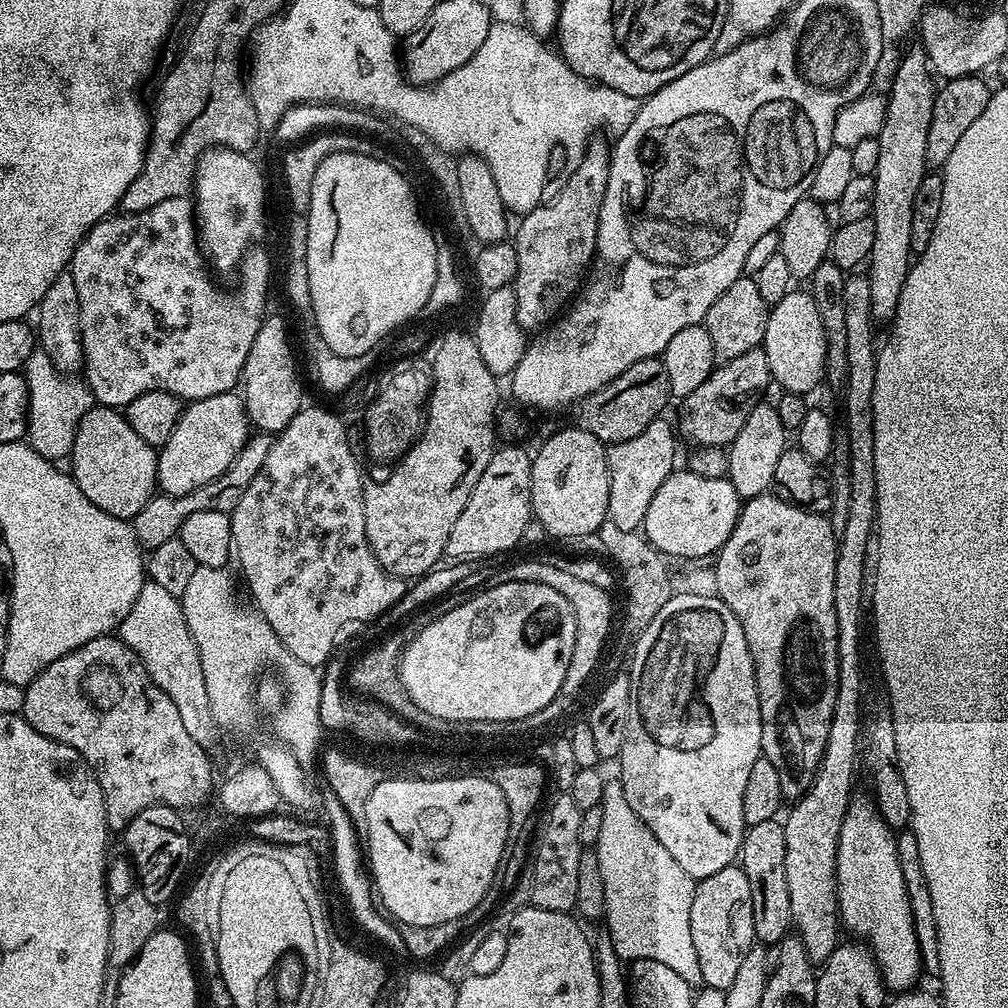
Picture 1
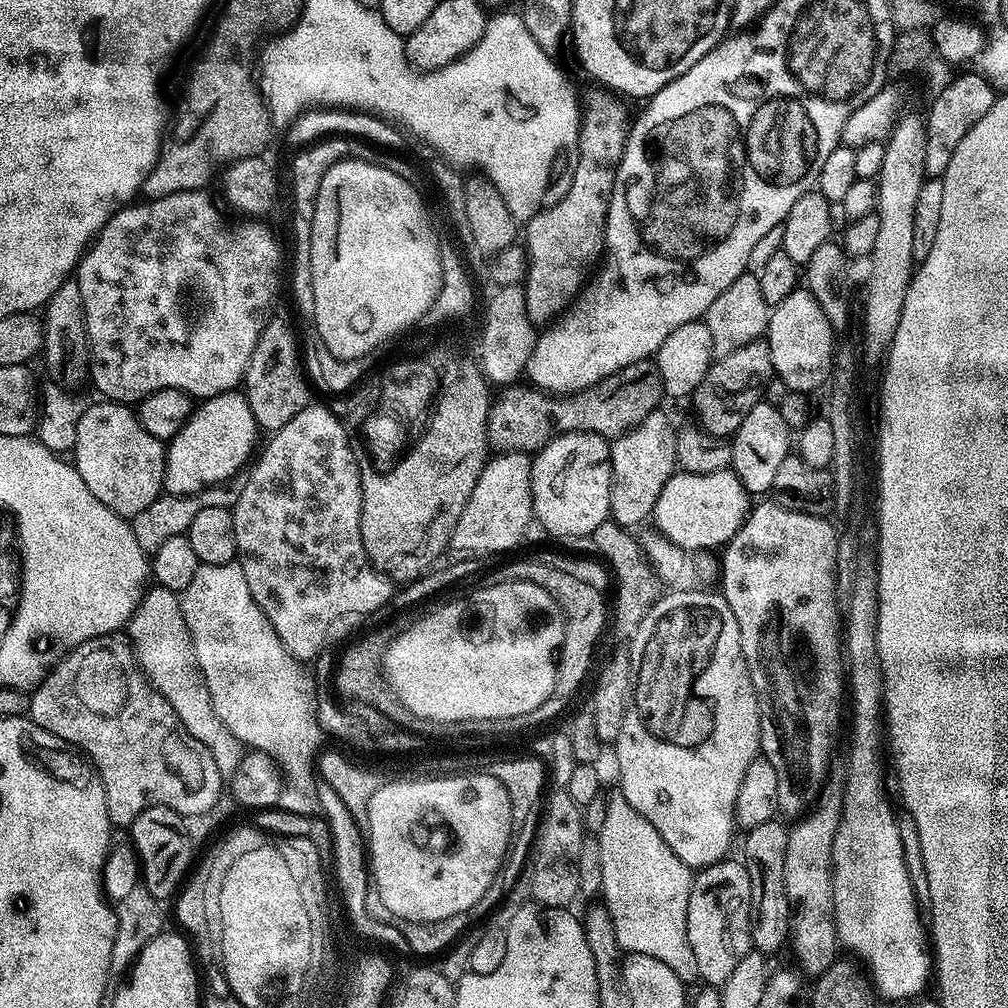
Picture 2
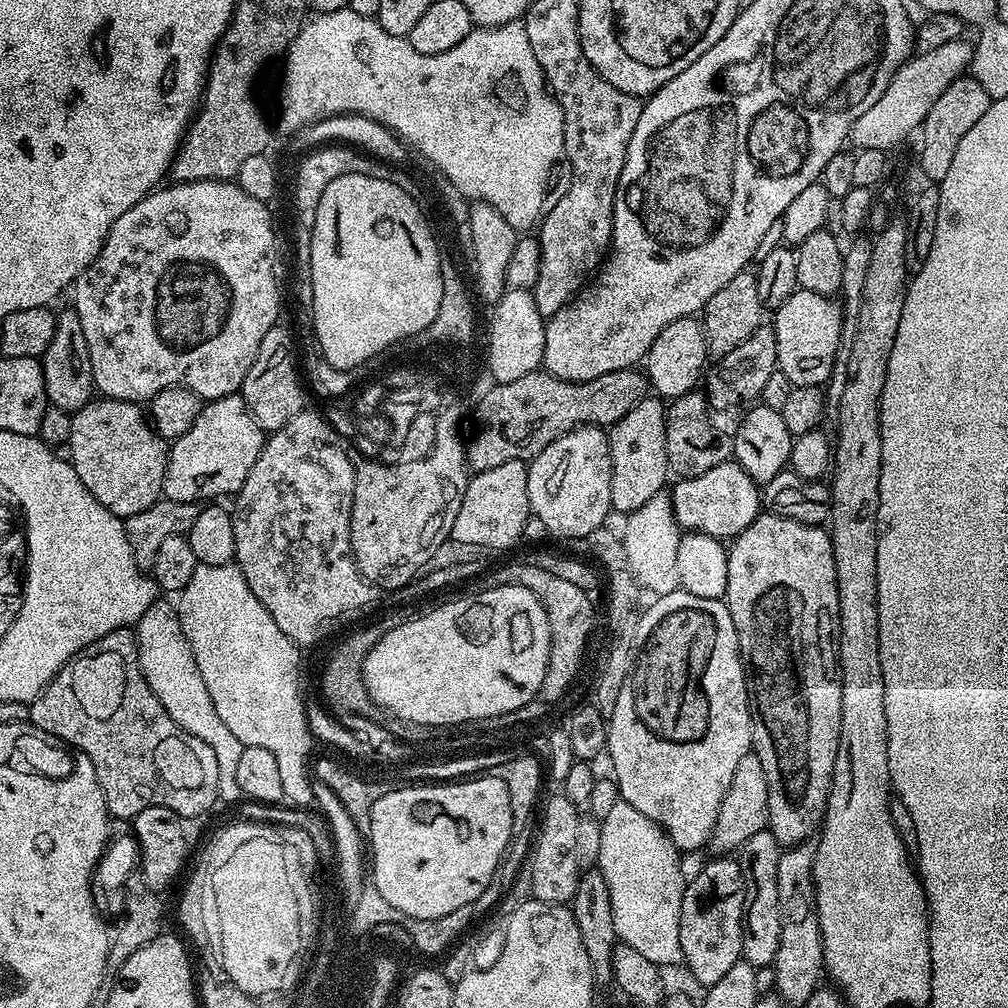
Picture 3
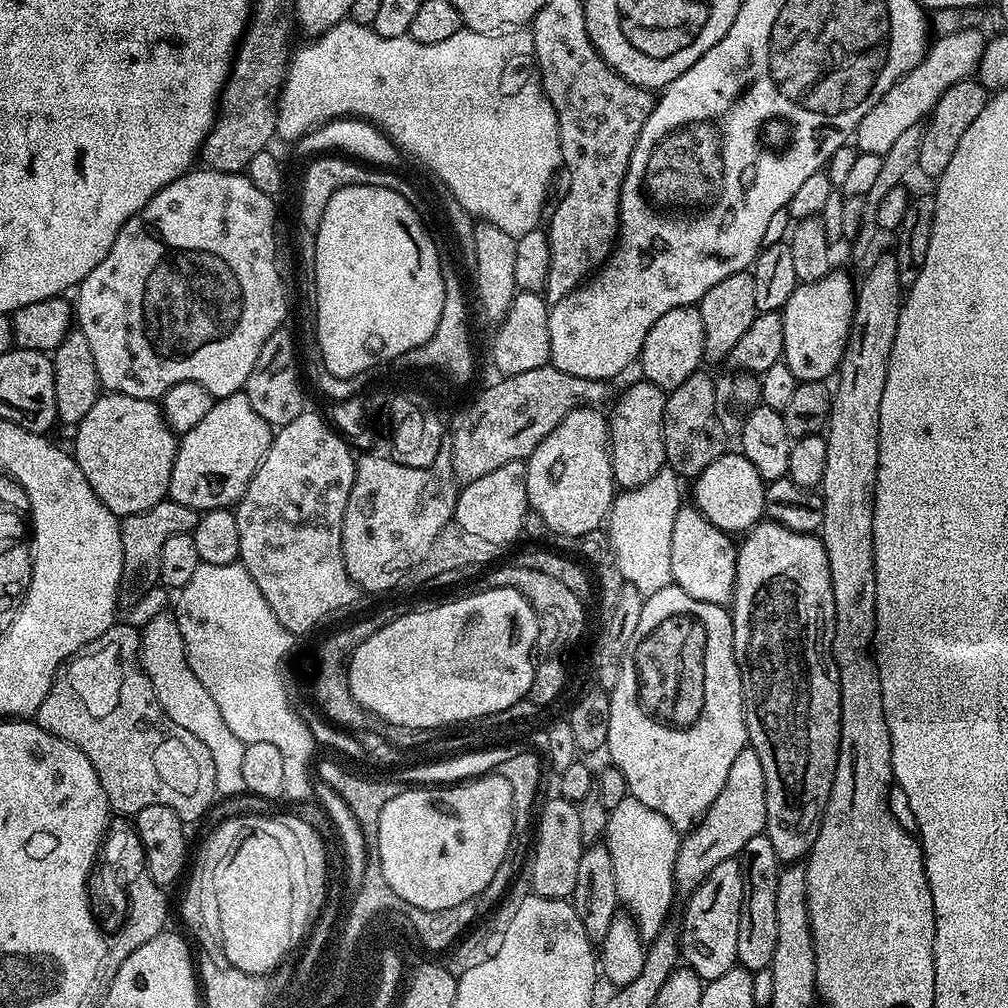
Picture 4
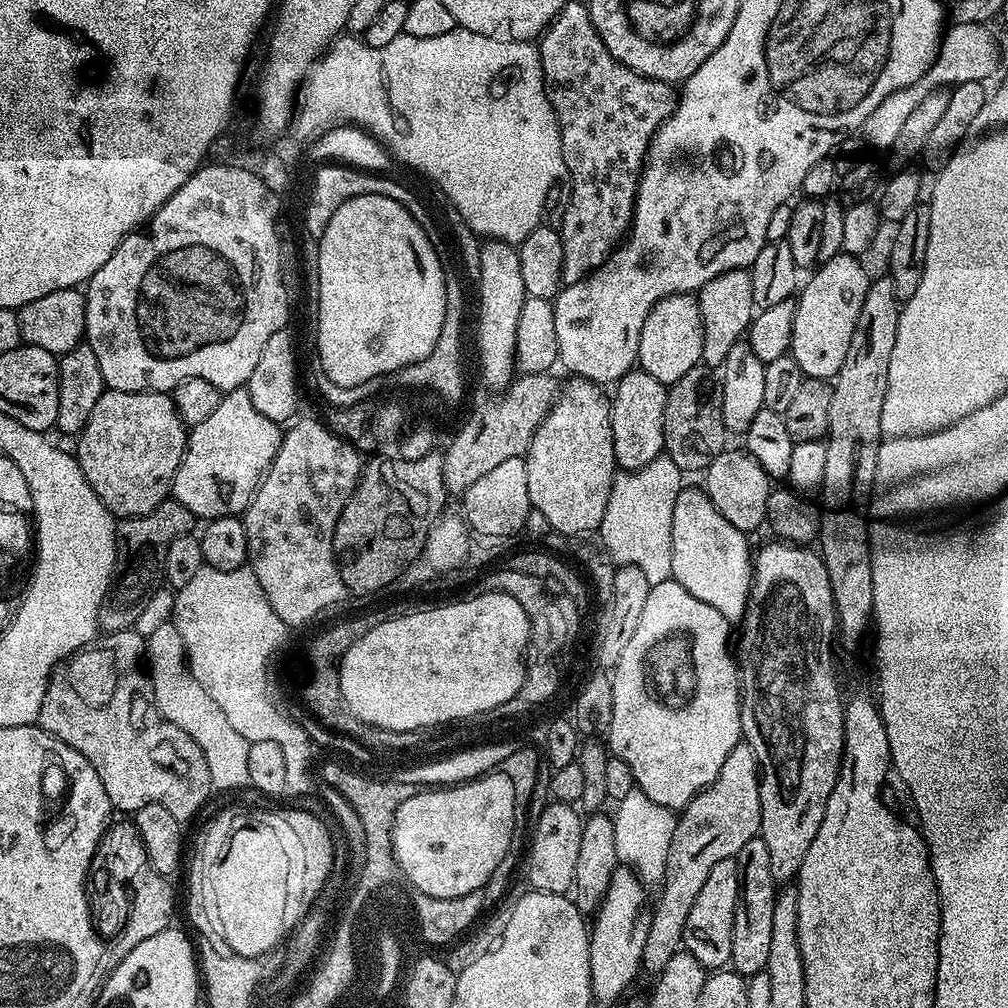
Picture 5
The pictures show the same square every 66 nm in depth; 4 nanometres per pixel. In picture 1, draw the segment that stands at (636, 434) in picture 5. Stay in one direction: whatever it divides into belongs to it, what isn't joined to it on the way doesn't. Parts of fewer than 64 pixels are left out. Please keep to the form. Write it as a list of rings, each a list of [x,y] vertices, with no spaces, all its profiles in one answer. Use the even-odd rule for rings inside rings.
[[[657,418],[629,440],[611,445],[608,453],[608,519],[614,526],[631,532],[643,529],[646,510],[650,510],[650,502],[654,502],[654,494],[658,494],[658,486],[666,482],[666,478],[677,467],[676,440],[678,432],[664,421]]]

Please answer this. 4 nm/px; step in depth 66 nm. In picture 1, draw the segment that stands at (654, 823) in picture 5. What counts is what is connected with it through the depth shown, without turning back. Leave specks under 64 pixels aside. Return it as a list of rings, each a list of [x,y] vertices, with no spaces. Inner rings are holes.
[[[619,778],[605,779],[600,809],[602,831],[594,851],[605,886],[606,930],[612,935],[614,950],[621,961],[662,962],[662,966],[686,978],[688,984],[703,985],[698,950],[694,950],[694,938],[690,935],[690,906],[694,906],[697,881],[670,858],[666,846],[634,814],[634,806],[630,806]]]

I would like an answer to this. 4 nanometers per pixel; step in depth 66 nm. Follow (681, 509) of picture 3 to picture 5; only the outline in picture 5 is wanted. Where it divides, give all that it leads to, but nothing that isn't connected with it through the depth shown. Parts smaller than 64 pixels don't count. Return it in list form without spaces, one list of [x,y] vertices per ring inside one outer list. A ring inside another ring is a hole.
[[[737,447],[738,449],[731,448],[720,452],[718,458],[714,458],[714,462],[710,462],[710,466],[702,476],[704,479],[702,488],[707,492],[710,502],[717,507],[727,522],[745,534],[752,534],[759,524],[765,523],[768,515],[768,499],[773,485],[770,483],[766,470],[762,470],[762,466],[758,466],[758,462],[753,456],[739,447]]]

